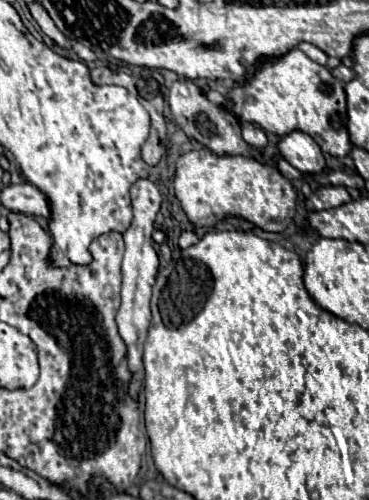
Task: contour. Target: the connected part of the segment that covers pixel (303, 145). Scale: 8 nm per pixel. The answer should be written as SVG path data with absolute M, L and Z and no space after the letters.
M296 129L296 131L290 131L288 135L284 135L278 141L278 151L292 167L296 167L304 173L320 173L326 167L320 147L304 131Z

